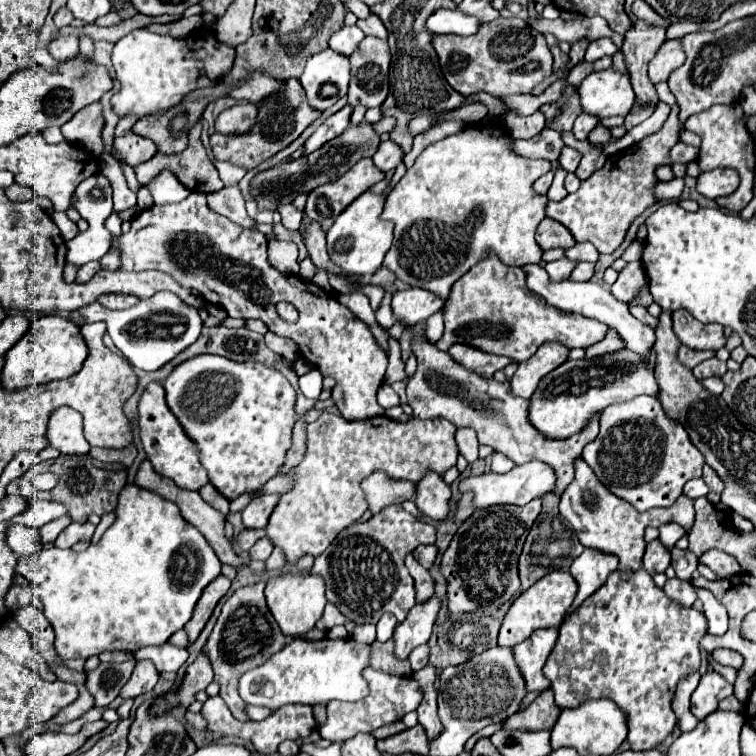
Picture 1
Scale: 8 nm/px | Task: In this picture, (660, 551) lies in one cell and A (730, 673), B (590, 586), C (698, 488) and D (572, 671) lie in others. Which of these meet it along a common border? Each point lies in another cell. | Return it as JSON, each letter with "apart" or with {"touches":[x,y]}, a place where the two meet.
{"A":"apart","B":"apart","C":"apart","D":{"touches":[646,571]}}

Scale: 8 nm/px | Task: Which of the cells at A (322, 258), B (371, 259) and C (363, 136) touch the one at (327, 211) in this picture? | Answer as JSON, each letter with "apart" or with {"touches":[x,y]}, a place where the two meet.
{"A":{"touches":[319,224]},"B":{"touches":[345,209]},"C":{"touches":[340,176]}}

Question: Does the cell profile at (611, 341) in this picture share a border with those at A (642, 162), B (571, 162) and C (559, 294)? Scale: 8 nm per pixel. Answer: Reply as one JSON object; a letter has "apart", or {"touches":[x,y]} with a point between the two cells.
{"A":"apart","B":"apart","C":{"touches":[619,335]}}

